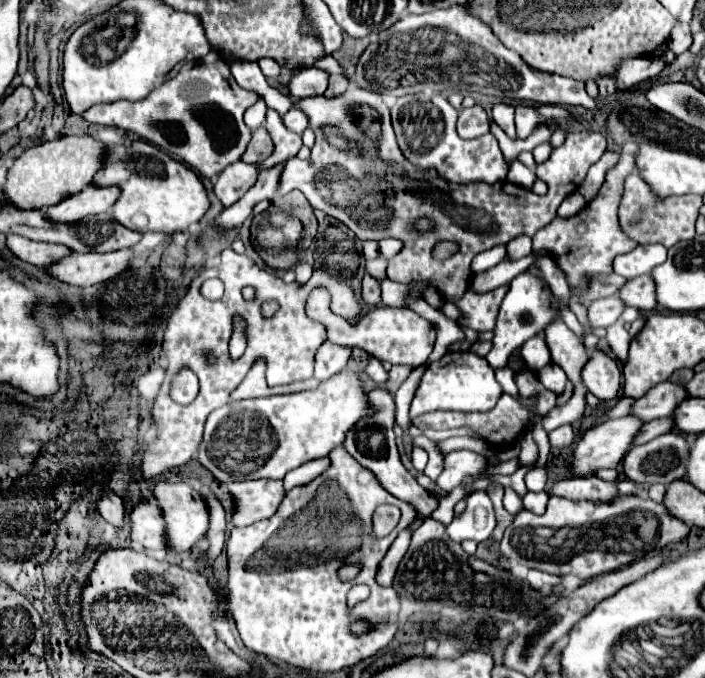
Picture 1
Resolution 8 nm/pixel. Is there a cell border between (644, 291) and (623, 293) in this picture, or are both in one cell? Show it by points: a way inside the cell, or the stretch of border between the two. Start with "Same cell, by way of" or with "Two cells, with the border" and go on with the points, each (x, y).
Same cell, by way of (638, 301)

